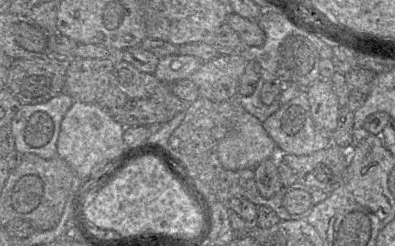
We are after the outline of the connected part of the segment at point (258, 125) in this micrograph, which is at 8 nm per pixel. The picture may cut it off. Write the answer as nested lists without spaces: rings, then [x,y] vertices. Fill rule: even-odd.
[[[247,111],[237,118],[234,127],[218,144],[219,161],[228,170],[255,169],[264,160],[277,156],[276,144],[263,128],[263,123]]]

